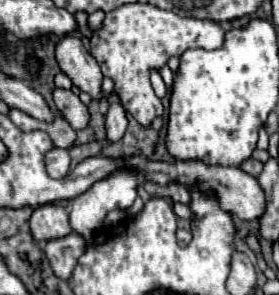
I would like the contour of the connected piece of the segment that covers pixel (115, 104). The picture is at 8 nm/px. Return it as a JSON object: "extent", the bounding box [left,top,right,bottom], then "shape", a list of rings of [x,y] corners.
{"extent":[105,93,127,141],"shape":[[[111,93],[107,97],[107,101],[109,101],[109,111],[107,111],[107,121],[105,121],[107,139],[119,141],[127,129],[127,113],[125,113],[125,109],[119,103],[119,97],[115,93]]]}

